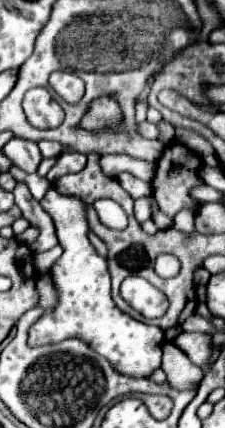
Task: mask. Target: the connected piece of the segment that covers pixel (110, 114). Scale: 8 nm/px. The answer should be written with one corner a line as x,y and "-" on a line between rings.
101,97
101,99
95,99
89,113
85,115
83,119
83,127
85,129
97,129
97,127
115,127
121,119
121,111
119,111
119,105
113,97

